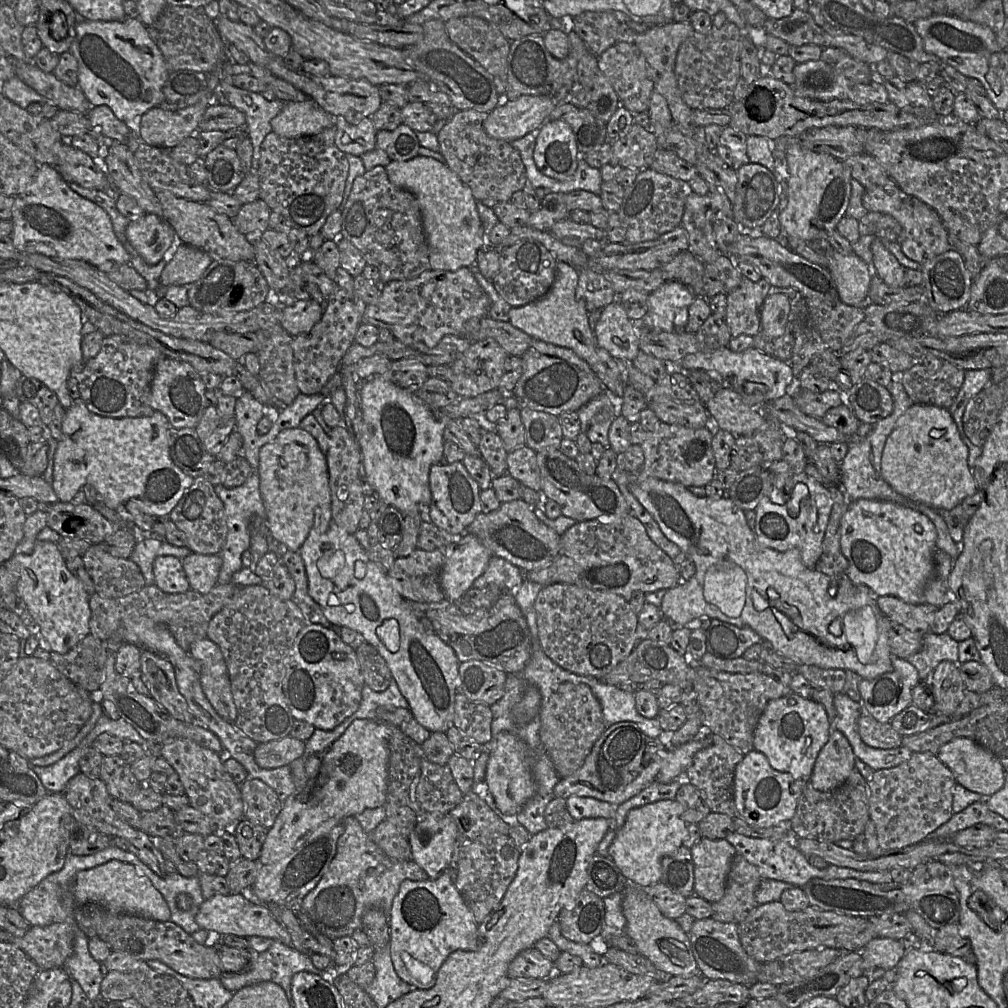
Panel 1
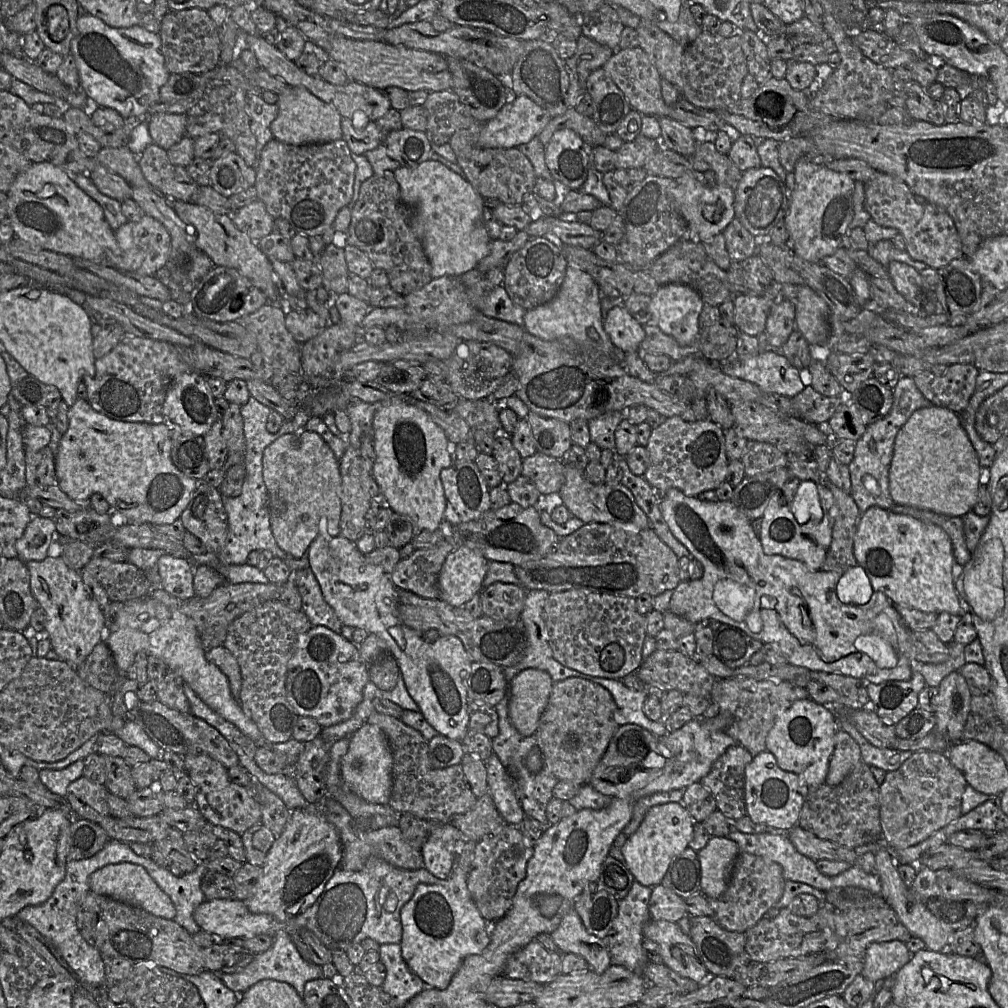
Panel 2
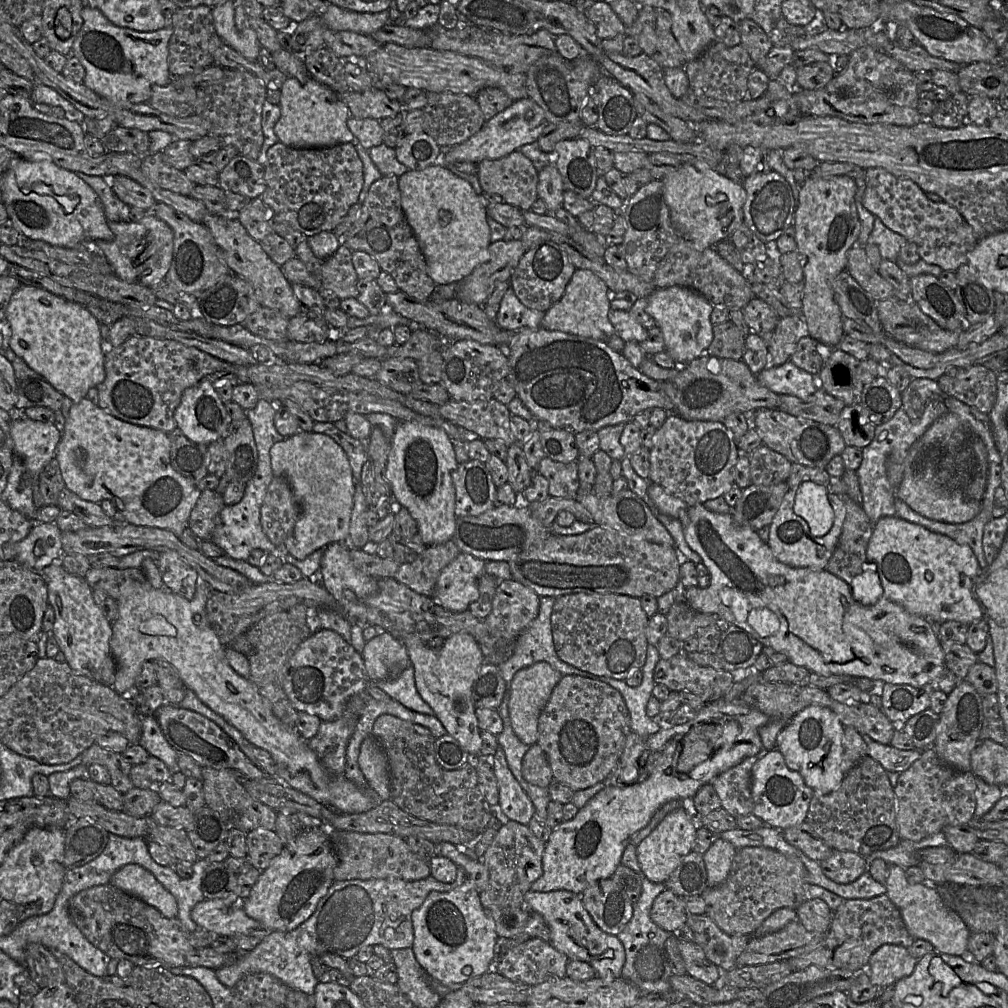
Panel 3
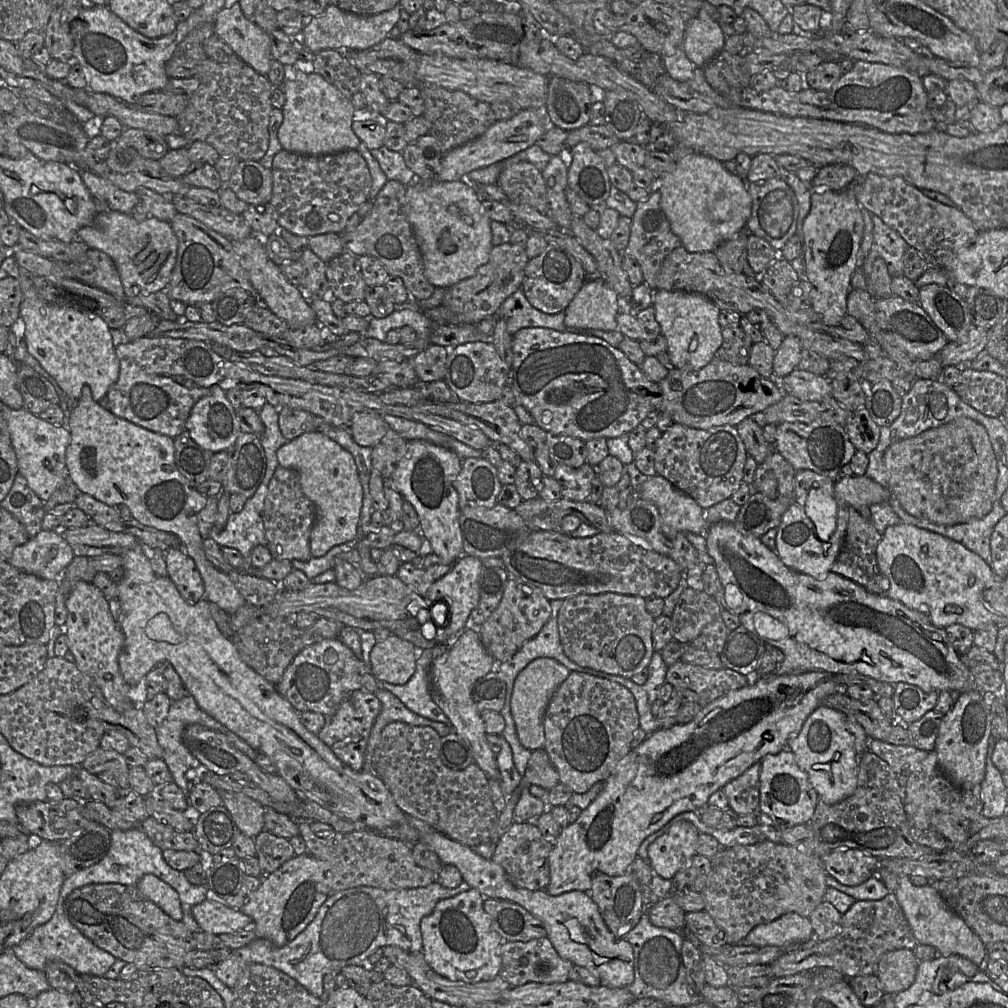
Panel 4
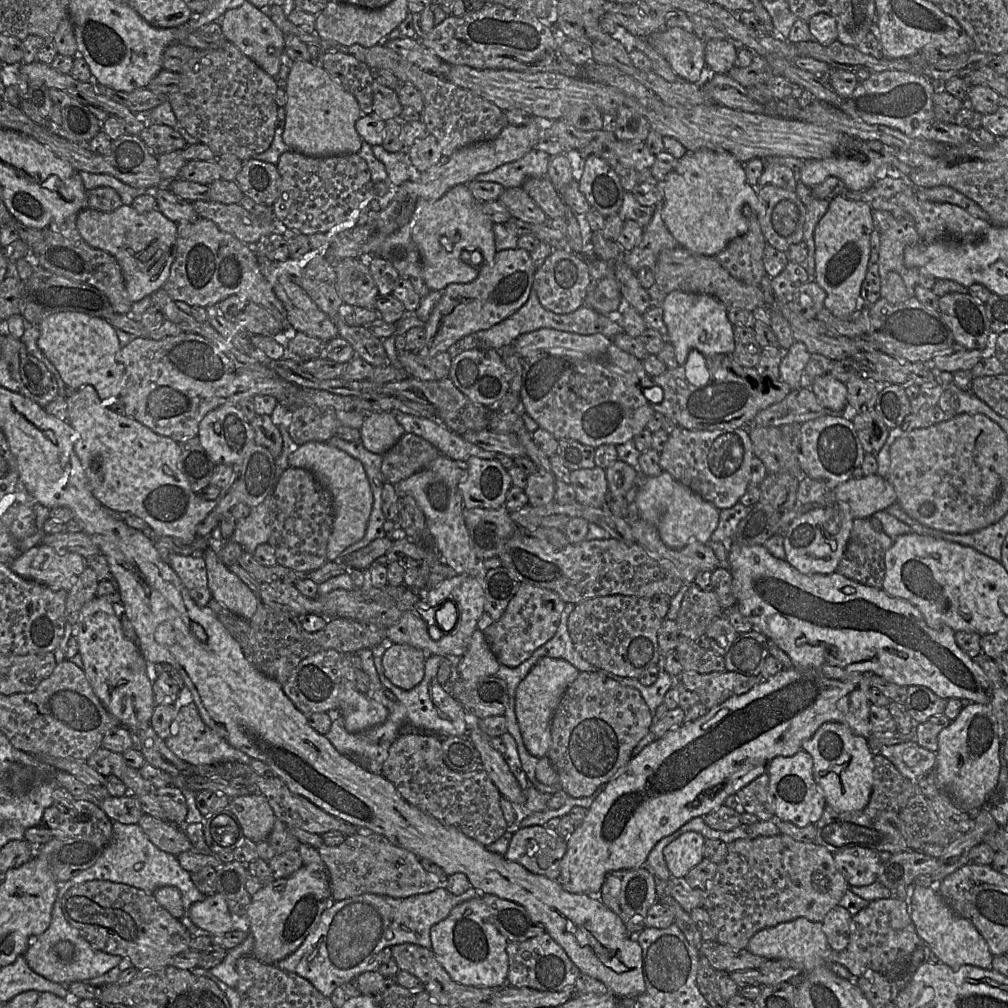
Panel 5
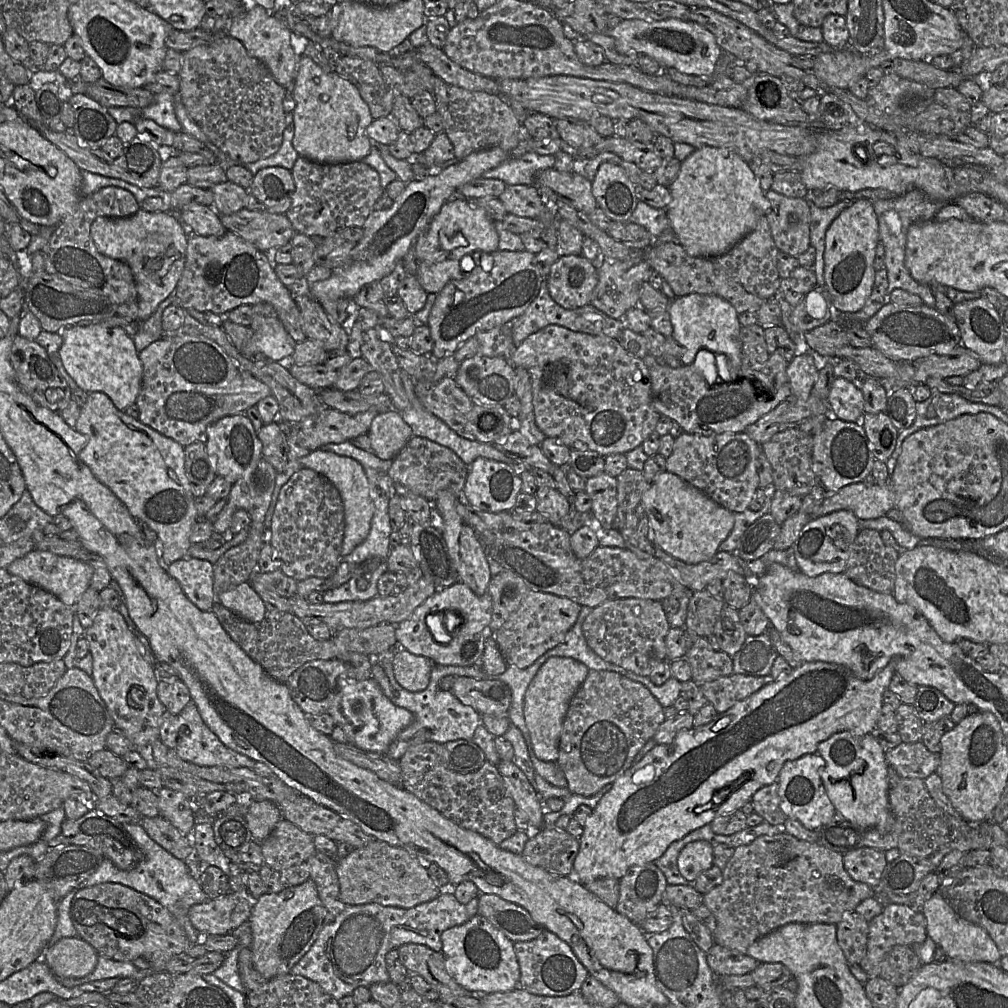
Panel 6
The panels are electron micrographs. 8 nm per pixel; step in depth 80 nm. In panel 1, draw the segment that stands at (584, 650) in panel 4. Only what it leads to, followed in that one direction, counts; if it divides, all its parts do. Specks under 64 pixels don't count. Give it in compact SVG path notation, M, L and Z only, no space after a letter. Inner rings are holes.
M556 583L540 590L534 607L543 651L570 672L600 679L625 660L636 646L638 615L620 595Z

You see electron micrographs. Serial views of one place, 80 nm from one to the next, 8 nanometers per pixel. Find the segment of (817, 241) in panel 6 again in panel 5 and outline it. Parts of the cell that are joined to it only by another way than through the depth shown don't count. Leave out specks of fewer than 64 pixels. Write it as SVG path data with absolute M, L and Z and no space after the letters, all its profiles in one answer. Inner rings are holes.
M800 180L797 183L795 192L807 210L803 235L803 242L806 243L808 249L806 271L808 272L809 281L815 281L815 244L813 234L816 225L829 207L829 201L816 199L812 194L812 189Z

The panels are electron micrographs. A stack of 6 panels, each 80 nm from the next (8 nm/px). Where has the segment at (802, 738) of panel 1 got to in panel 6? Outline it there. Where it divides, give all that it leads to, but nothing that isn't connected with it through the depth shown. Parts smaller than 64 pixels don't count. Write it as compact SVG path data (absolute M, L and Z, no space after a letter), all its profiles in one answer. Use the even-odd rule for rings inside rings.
M839 732L821 742L817 749L824 762L821 779L826 793L836 809L846 820L862 827L887 825L889 810L890 766L885 757L886 751L870 734L855 735Z

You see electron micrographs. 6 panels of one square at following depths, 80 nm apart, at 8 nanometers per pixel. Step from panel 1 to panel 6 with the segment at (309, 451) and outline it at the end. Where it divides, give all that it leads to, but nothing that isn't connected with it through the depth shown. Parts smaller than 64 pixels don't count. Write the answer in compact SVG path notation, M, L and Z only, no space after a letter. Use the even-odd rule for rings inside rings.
M316 449L300 458L303 468L309 468L326 477L339 491L345 516L344 538L341 554L346 556L367 537L375 506L363 466L353 458Z

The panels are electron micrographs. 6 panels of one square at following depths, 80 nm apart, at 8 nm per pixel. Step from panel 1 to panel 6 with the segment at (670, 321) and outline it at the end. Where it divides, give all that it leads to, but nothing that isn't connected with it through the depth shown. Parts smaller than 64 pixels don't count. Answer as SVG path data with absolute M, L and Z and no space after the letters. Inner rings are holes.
M692 293L672 299L667 312L673 326L672 337L682 350L682 366L692 365L697 352L704 349L727 357L731 379L739 375L742 355L740 340L742 325L737 318L737 311L728 301L716 295Z

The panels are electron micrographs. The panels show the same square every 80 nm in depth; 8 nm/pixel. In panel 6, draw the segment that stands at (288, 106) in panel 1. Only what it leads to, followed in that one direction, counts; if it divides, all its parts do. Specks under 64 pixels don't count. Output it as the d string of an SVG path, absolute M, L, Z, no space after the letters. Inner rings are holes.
M300 56L291 94L296 102L293 111L294 136L292 143L300 157L317 163L333 164L362 161L369 154L373 142L368 137L366 129L374 118L357 87L350 81L335 72L323 69L311 58Z

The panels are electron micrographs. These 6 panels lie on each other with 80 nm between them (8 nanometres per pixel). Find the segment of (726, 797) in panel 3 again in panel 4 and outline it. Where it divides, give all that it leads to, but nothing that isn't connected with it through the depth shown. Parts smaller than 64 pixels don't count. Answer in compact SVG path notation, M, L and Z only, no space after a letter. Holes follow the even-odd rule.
M760 763L753 764L743 774L728 782L721 790L728 799L729 808L738 816L755 816L760 822L765 821L761 818L760 810Z

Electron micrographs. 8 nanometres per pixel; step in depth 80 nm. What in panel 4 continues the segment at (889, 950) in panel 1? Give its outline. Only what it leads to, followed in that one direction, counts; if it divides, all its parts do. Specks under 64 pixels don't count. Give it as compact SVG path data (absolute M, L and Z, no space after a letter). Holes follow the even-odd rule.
M903 948L885 953L875 972L883 991L895 995L908 989L915 980L919 962L912 950Z

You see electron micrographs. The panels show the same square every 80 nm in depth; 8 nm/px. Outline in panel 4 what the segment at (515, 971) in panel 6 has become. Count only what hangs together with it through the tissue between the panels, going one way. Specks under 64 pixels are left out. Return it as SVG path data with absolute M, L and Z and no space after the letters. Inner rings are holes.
M475 888L440 900L432 913L422 918L420 930L425 961L439 975L465 983L496 978L501 969L504 940L493 927L483 908L484 896Z

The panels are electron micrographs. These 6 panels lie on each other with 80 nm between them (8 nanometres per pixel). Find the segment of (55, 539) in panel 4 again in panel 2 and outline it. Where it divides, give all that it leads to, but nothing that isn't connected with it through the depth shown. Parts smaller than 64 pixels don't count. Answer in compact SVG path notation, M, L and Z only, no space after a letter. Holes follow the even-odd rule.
M33 516L28 523L23 536L16 541L16 550L18 558L23 562L42 561L48 557L49 547L55 539L60 538L60 534L56 530L55 523L52 519L43 518L41 516Z

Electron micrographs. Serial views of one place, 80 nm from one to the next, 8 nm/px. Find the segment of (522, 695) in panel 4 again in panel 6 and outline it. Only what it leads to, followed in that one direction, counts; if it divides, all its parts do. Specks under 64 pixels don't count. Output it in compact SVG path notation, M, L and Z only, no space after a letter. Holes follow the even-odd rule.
M550 657L531 680L524 697L524 718L534 755L545 762L556 762L563 721L576 691L589 673L582 662L569 657Z

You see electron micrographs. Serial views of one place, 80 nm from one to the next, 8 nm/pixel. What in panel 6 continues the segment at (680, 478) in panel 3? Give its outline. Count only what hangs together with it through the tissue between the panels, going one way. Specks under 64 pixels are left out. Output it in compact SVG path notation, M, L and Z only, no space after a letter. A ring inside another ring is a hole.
M683 432L675 438L673 451L666 458L666 471L679 476L725 509L739 513L749 509L759 488L760 451L760 445L745 432L709 436Z

